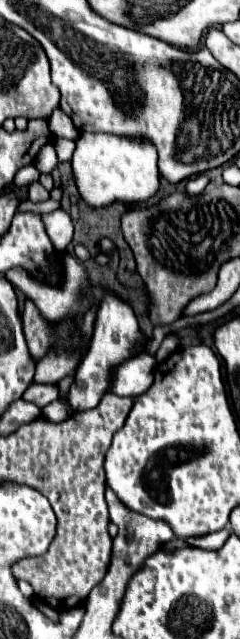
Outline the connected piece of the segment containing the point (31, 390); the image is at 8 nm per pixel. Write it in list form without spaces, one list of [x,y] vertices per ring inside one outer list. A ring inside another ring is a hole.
[[[32,383],[22,397],[28,399],[30,403],[38,405],[38,407],[46,407],[48,403],[60,399],[62,393],[60,393],[58,385],[36,385],[36,383]]]

